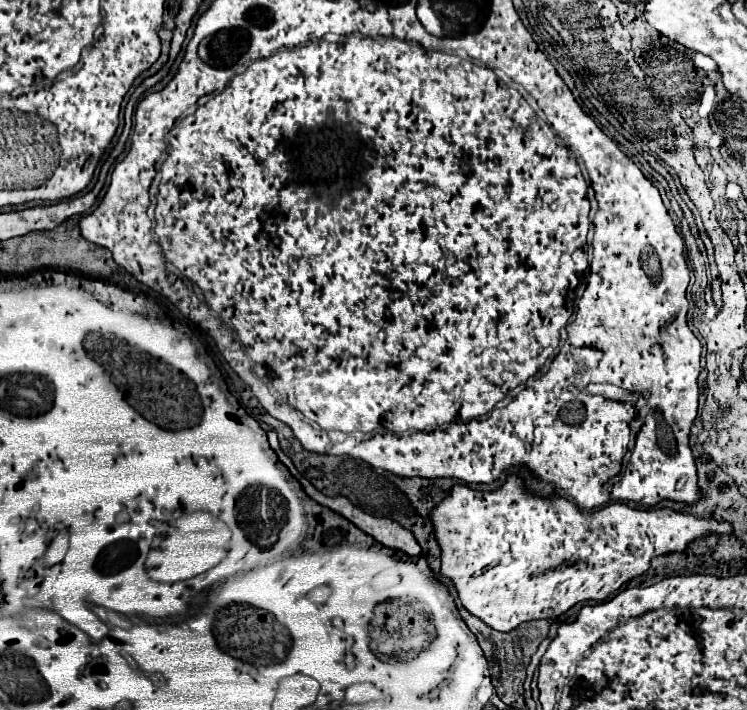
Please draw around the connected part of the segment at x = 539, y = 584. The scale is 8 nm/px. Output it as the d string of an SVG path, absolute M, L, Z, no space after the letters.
M507 476L507 482L495 490L495 492L479 492L479 490L471 490L469 486L455 486L453 488L453 494L449 494L449 500L445 500L441 506L437 506L437 510L433 510L431 514L433 518L433 526L435 526L435 534L437 534L437 542L443 550L443 562L441 562L441 572L445 576L449 576L453 582L455 582L455 588L459 592L459 598L461 598L461 604L477 618L481 618L485 624L489 624L491 628L499 630L499 632L509 632L513 628L517 628L519 624L523 622L531 622L531 620L539 620L539 618L555 618L555 616L561 616L563 612L567 612L573 604L577 602L585 602L585 600L605 600L611 592L619 590L627 578L635 578L637 574L643 574L649 566L649 560L655 558L655 556L661 556L661 554L667 554L667 552L681 552L693 538L699 538L703 534L709 534L709 532L719 532L719 534L729 534L731 532L731 524L725 524L725 522L717 522L717 520L703 520L703 518L695 518L695 516L689 516L689 514L677 514L673 510L667 510L667 508L661 508L661 510L637 510L637 508L629 508L627 504L609 504L597 512L591 512L591 514L583 514L573 502L567 502L563 498L557 498L557 500L541 500L541 498L535 498L531 494L525 494L525 488L523 488L523 480L517 478L517 476Z

